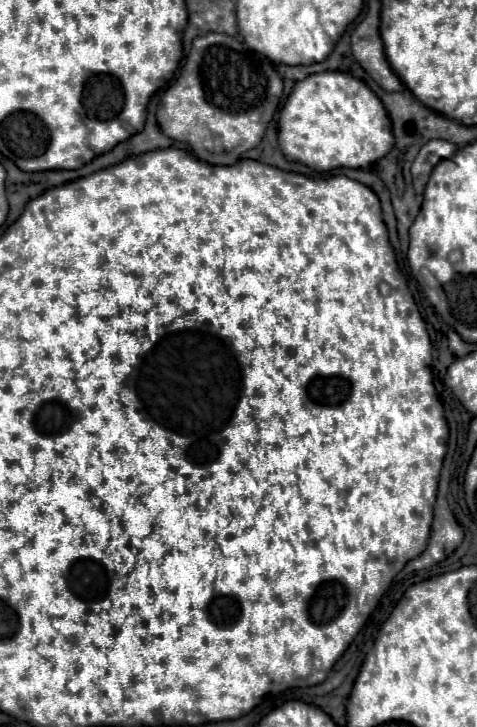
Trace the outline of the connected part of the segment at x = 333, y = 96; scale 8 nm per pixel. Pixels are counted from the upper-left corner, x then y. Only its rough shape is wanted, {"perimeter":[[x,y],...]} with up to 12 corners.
{"perimeter":[[328,70],[280,110],[288,160],[370,168],[390,118],[362,80]]}

